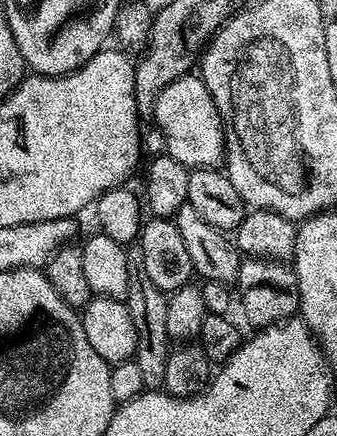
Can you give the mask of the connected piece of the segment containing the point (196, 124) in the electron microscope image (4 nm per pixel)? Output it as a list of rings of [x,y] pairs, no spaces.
[[[195,73],[174,79],[154,99],[154,123],[164,137],[163,149],[174,160],[189,168],[216,168],[225,161],[224,119],[220,117],[212,94]]]

